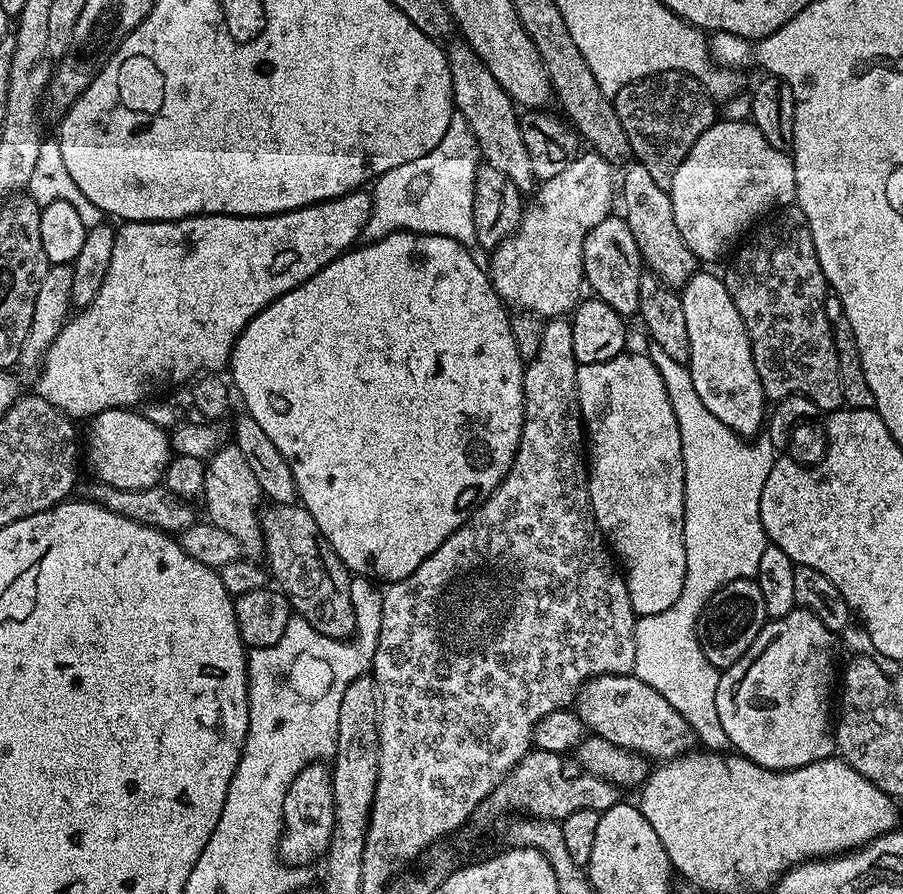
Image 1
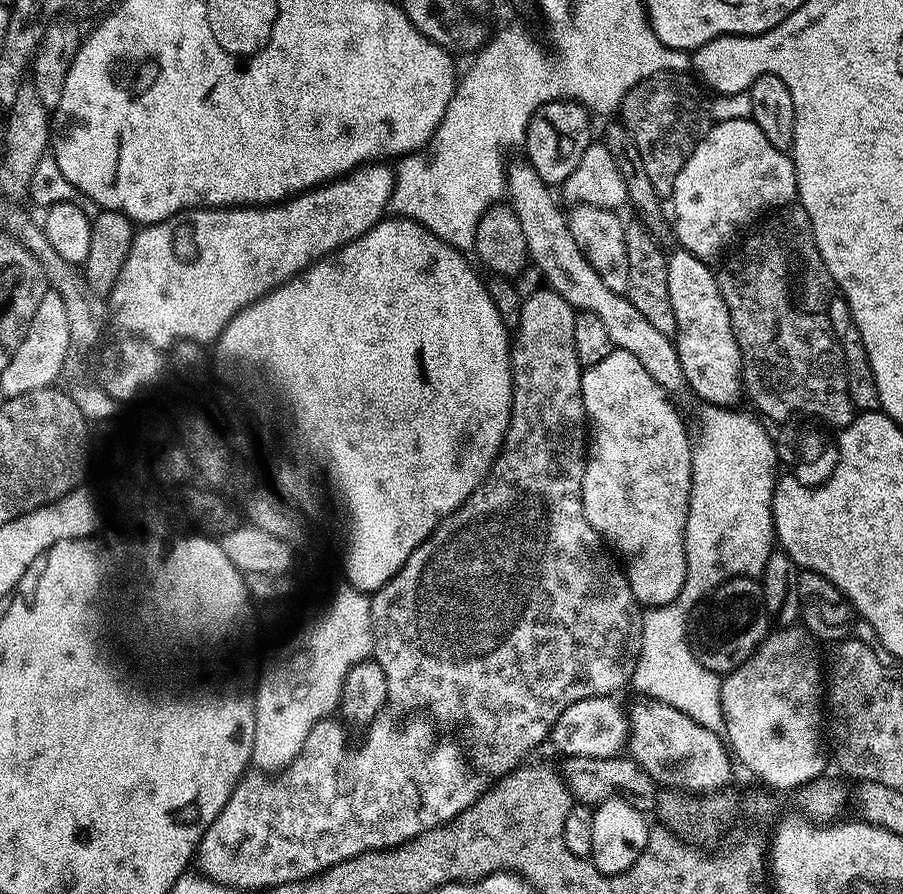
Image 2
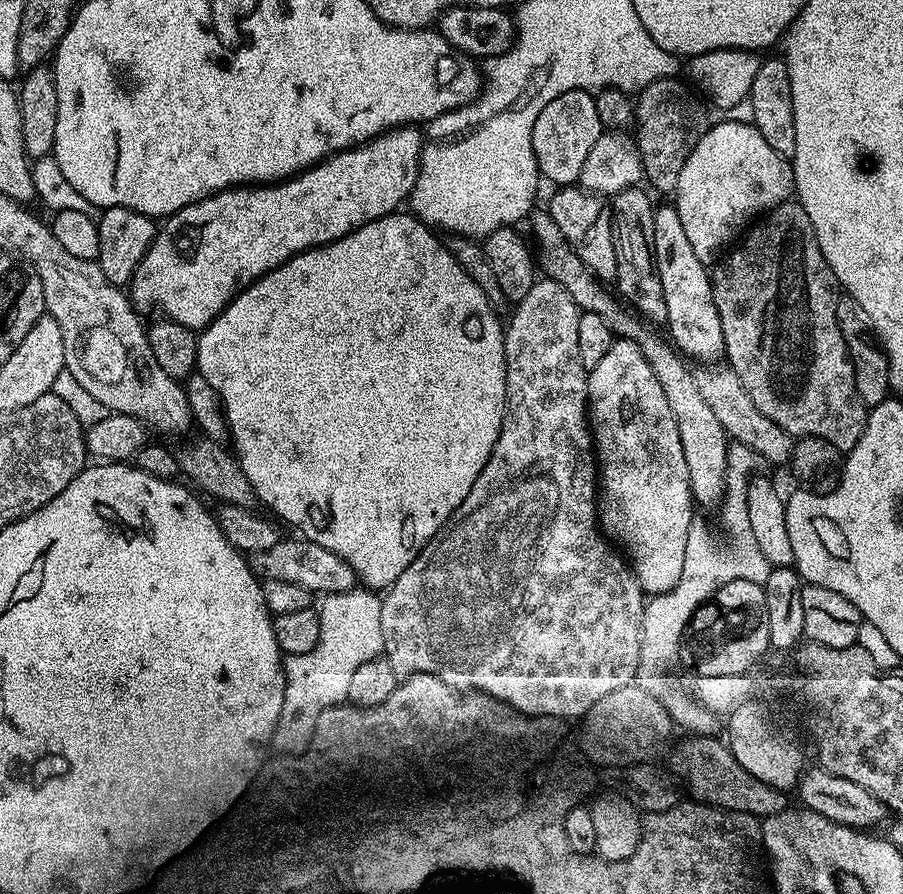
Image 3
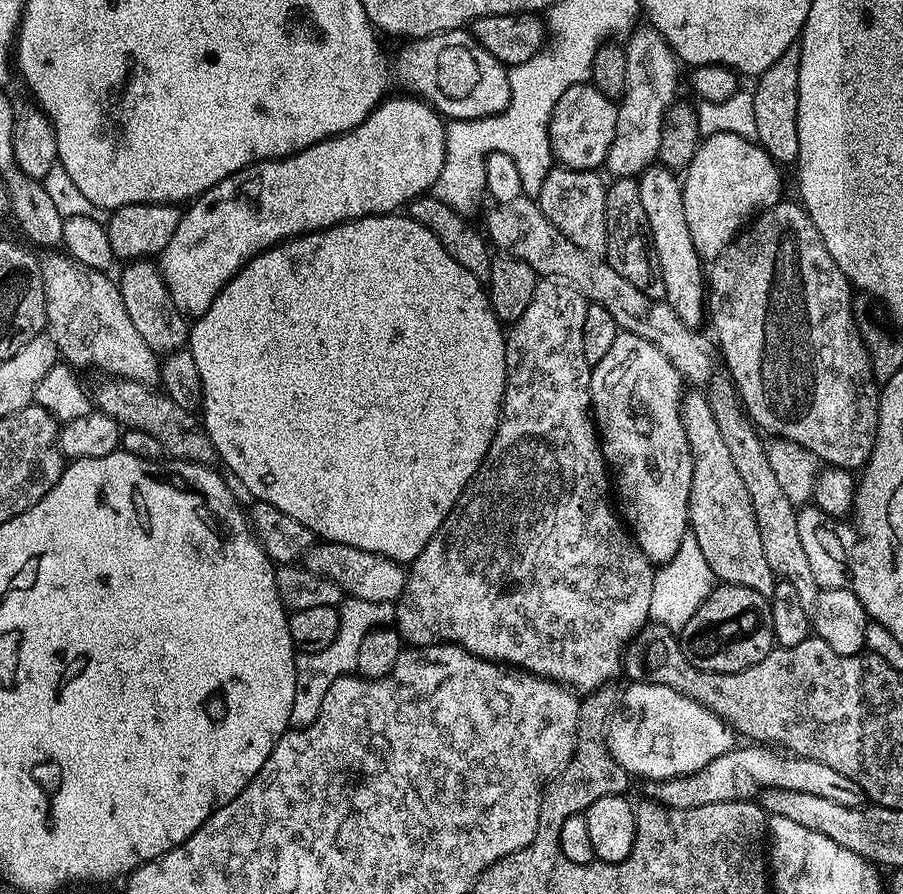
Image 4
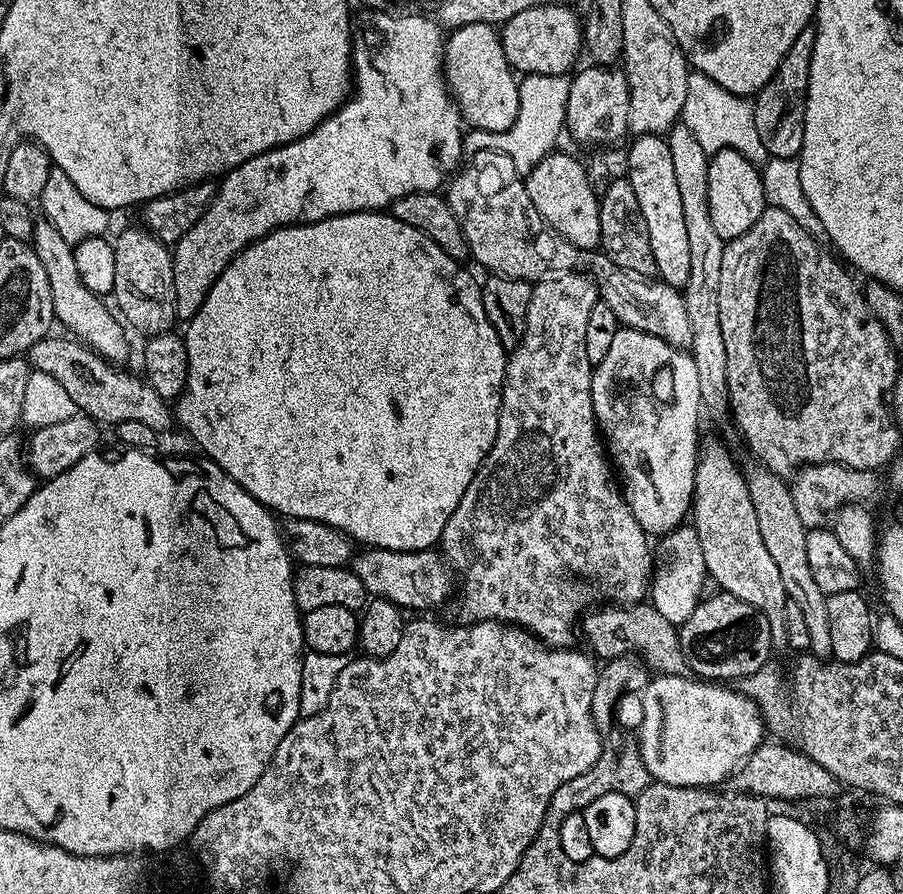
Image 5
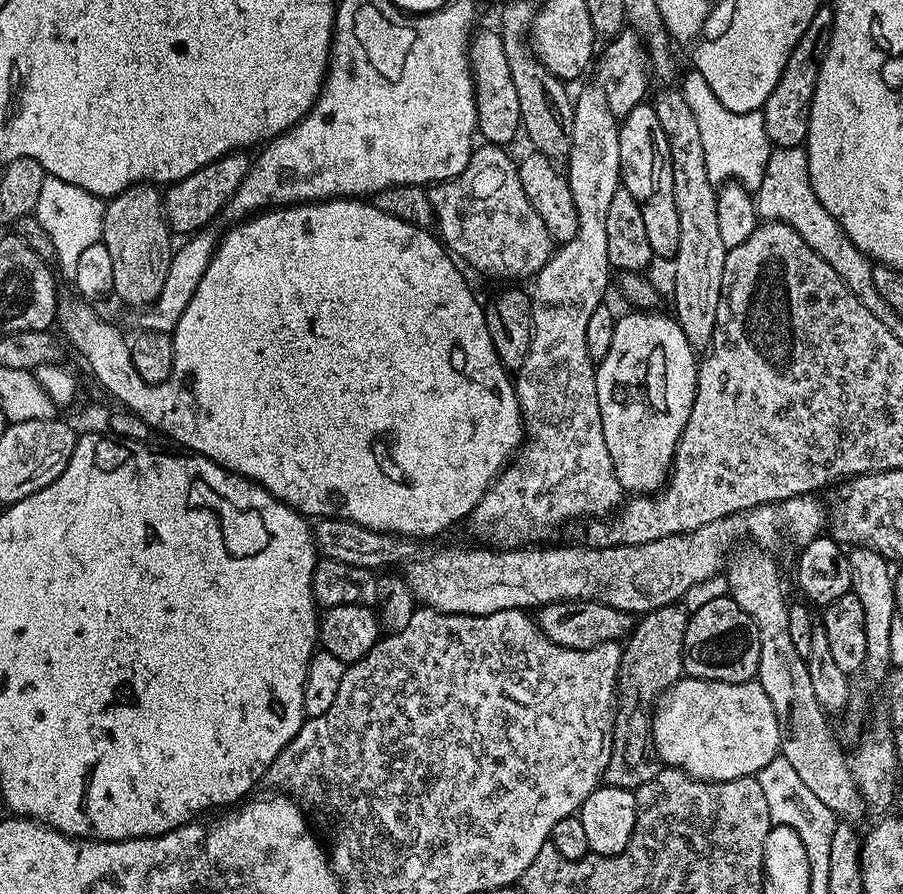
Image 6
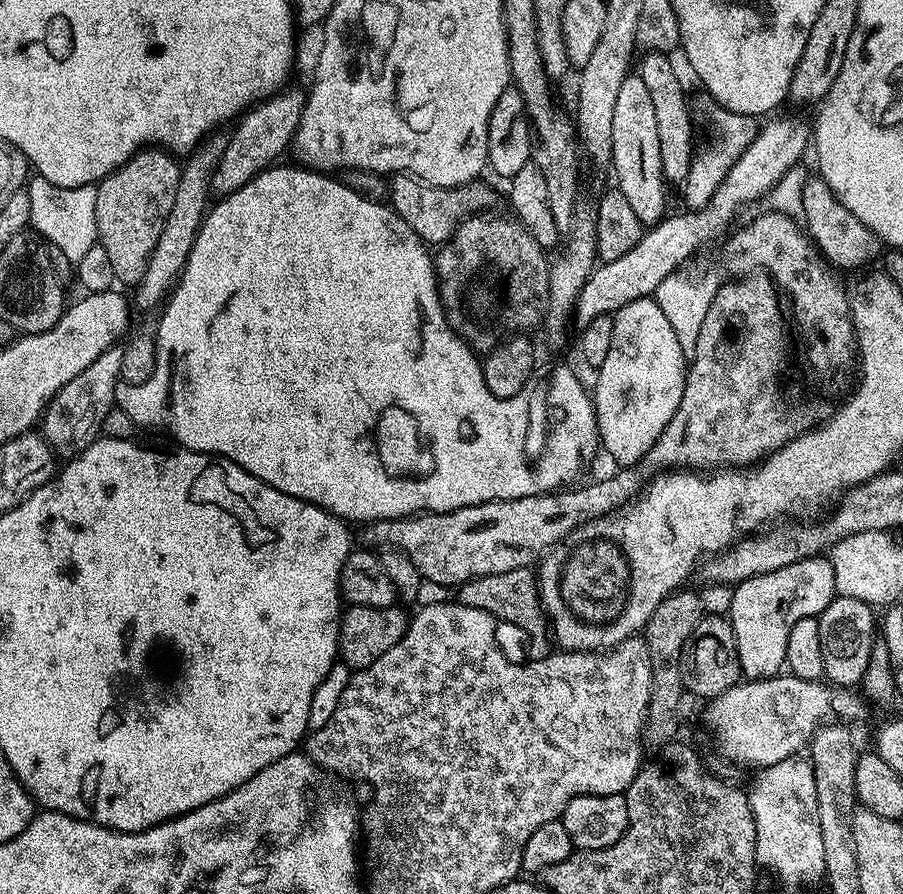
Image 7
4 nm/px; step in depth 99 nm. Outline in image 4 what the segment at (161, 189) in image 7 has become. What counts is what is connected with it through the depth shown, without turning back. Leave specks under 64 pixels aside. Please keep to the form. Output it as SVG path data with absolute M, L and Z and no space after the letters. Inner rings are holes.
M146 259L125 263L123 268L124 273L118 276L122 302L126 306L126 314L130 314L130 322L134 322L146 346L150 346L150 350L157 354L176 352L185 347L190 335L190 324L165 286L159 267L151 259Z

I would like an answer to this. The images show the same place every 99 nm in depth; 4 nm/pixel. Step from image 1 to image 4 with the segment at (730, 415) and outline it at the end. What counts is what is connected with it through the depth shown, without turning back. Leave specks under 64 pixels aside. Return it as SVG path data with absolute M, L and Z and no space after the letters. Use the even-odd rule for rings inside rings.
M650 166L644 172L640 173L638 177L638 183L640 185L640 193L642 194L642 210L646 210L646 218L650 222L650 234L652 235L652 245L654 250L658 254L658 266L662 270L662 282L666 286L666 294L664 300L672 307L674 314L678 314L678 318L682 318L682 322L686 322L686 326L690 326L694 329L701 327L700 323L705 323L706 320L706 268L702 263L698 250L694 246L694 238L690 238L690 226L686 226L686 210L684 209L684 190L682 187L682 180L679 175L671 168L665 168L663 166Z

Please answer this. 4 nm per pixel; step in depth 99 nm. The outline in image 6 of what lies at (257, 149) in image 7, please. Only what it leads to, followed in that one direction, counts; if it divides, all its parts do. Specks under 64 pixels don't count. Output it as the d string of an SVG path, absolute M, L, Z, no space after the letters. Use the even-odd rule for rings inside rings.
M237 150L202 166L202 170L194 170L186 178L182 178L176 184L167 185L162 196L164 214L169 229L173 233L195 234L209 227L215 216L219 217L224 208L230 202L234 190L242 186L242 178L246 178L250 165L249 153L244 150Z

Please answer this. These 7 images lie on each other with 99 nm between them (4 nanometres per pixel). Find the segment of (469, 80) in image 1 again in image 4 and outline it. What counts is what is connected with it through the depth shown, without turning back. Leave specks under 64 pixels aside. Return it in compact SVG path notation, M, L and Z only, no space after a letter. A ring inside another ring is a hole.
M700 390L685 391L680 401L680 417L692 455L692 485L688 499L691 536L698 538L698 546L702 546L702 555L706 557L706 562L710 562L710 570L717 581L746 586L758 594L771 597L772 588L778 581L766 562L766 553L762 551L762 538L758 538L758 522L754 522L754 506L750 506L750 494L746 494L742 474L738 474L730 459L730 449L718 430L718 422L714 422L714 410L710 410L707 395Z

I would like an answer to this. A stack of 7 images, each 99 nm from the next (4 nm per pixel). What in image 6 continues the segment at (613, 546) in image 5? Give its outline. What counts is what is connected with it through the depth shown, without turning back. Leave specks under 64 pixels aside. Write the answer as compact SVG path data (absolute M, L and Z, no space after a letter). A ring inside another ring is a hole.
M591 87L575 93L572 145L566 161L570 194L574 198L574 210L578 210L578 230L570 242L559 245L553 251L546 266L536 273L536 285L530 288L532 341L526 362L522 362L514 376L520 419L524 421L524 439L500 475L492 481L478 506L474 506L470 517L473 530L493 540L488 542L496 546L520 546L531 541L528 540L531 536L540 536L555 524L566 523L571 516L600 518L619 509L622 504L622 489L602 434L602 414L598 410L596 393L596 364L586 350L586 322L590 322L590 314L605 303L604 291L608 288L610 265L606 254L606 217L610 214L610 201L622 186L620 125L618 118L608 109L603 88Z

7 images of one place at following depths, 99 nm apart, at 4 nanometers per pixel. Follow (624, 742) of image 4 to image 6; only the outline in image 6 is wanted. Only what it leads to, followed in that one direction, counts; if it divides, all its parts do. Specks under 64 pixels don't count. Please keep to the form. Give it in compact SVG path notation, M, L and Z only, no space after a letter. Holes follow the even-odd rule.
M681 678L656 701L650 716L650 735L661 765L680 768L700 780L755 777L780 750L778 718L759 682L731 684Z

